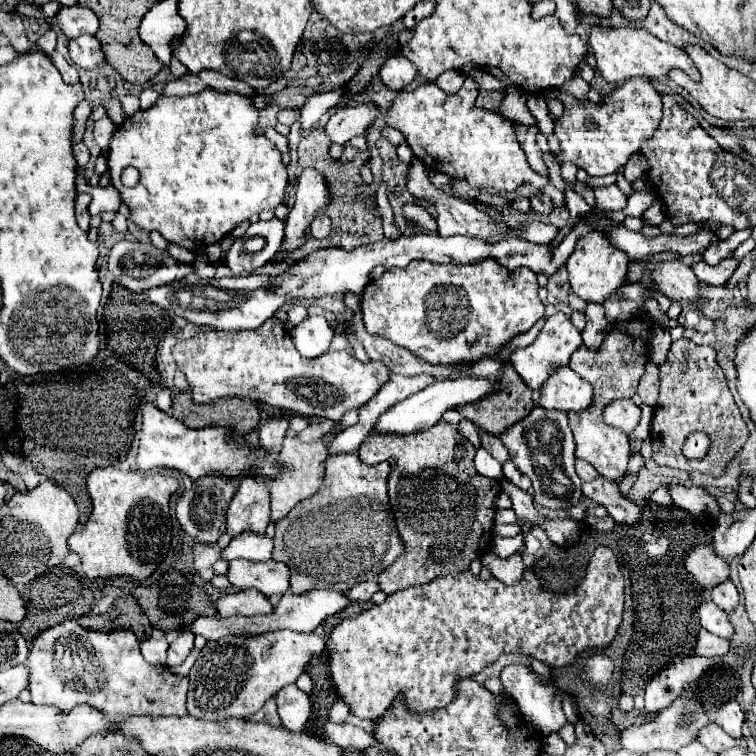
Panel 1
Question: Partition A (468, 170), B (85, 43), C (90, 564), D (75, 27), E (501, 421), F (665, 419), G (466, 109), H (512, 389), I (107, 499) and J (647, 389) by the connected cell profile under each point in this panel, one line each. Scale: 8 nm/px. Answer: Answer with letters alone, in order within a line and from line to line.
A G
B
C I
D
E H
F
J

